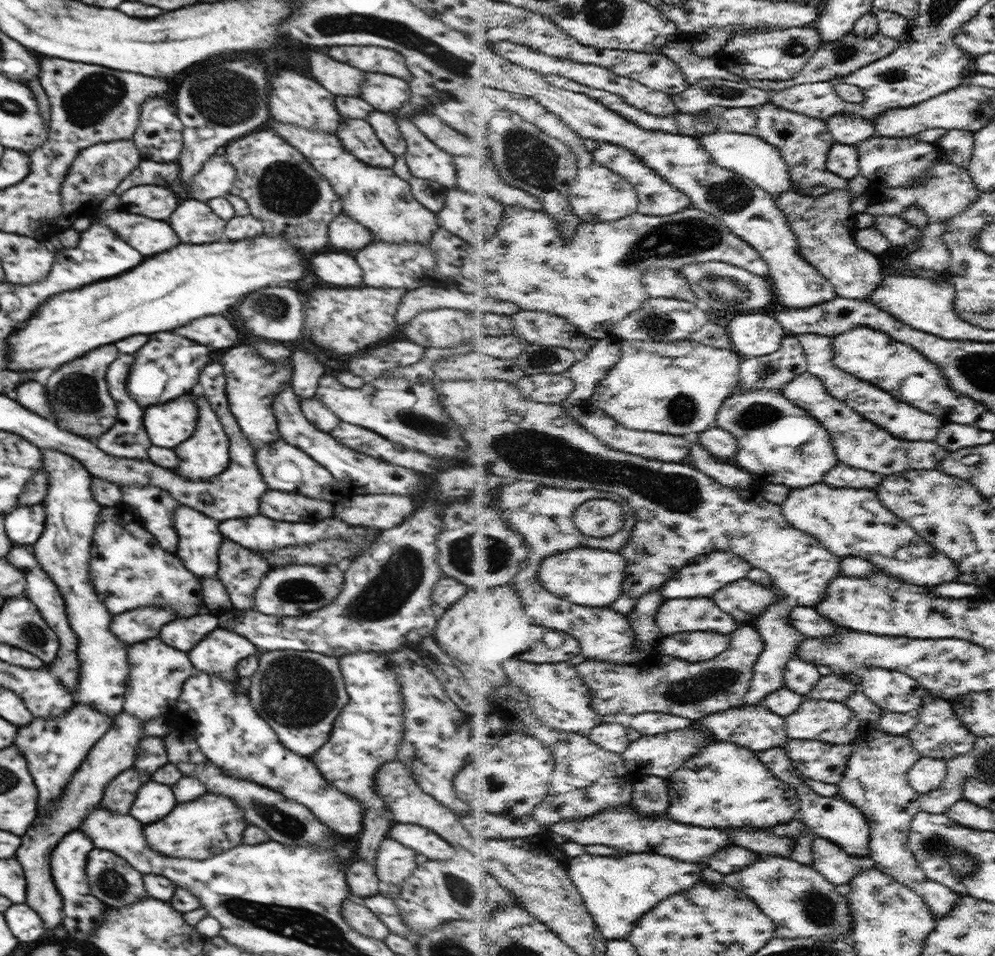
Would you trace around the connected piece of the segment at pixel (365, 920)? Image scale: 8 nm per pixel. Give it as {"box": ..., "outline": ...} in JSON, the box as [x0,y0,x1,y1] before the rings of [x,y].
{"box":[341,899,390,940],"outline":[[[345,899],[341,912],[343,919],[364,936],[384,940],[390,934],[389,928],[360,901],[355,903]]]}

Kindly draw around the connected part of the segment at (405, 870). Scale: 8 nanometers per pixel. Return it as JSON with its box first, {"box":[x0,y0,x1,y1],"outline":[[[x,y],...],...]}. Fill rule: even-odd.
{"box":[376,838,417,886],"outline":[[[386,838],[376,853],[376,873],[382,886],[396,884],[416,871],[417,853],[396,840]]]}

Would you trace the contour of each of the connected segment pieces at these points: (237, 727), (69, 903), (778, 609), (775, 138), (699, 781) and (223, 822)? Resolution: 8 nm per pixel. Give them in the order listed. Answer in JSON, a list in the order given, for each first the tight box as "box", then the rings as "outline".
[{"box":[177,670,365,836],"outline":[[[198,670],[196,672],[198,674],[189,676],[183,684],[177,702],[178,710],[186,716],[188,721],[192,720],[191,723],[196,728],[196,742],[200,744],[200,750],[204,752],[204,756],[208,756],[208,760],[211,760],[212,764],[220,766],[225,774],[254,781],[256,784],[264,785],[276,792],[282,792],[286,798],[298,800],[300,804],[308,806],[312,810],[312,814],[338,836],[352,836],[363,829],[365,816],[362,804],[356,798],[336,790],[333,784],[328,784],[329,781],[320,774],[316,765],[309,758],[284,747],[271,726],[256,712],[247,694],[240,694],[240,691],[234,690],[235,683],[233,682],[226,682],[218,676],[208,676]]]},{"box":[50,829,104,940],"outline":[[[76,829],[62,838],[60,844],[56,846],[56,852],[52,852],[52,856],[50,856],[54,884],[64,900],[62,926],[68,930],[68,934],[72,934],[78,940],[88,940],[94,924],[98,924],[98,920],[102,920],[102,916],[104,916],[104,904],[90,894],[86,880],[87,858],[94,848],[93,842],[82,831]]]},{"box":[746,567,808,704],"outline":[[[754,567],[749,577],[753,581],[768,585],[779,598],[779,602],[775,602],[767,612],[763,612],[759,616],[759,620],[754,622],[755,626],[762,633],[762,638],[766,640],[766,650],[761,654],[761,658],[759,658],[755,679],[753,680],[753,687],[750,689],[746,702],[750,704],[761,704],[773,692],[786,687],[787,666],[789,666],[790,660],[795,657],[796,651],[804,644],[804,640],[808,640],[808,638],[794,626],[793,610],[795,606],[791,604],[790,598],[785,596],[782,590],[779,590],[775,586],[770,573],[763,568]]]},{"box":[756,100,851,195],"outline":[[[771,100],[759,111],[759,123],[756,134],[762,136],[778,148],[790,166],[794,186],[803,195],[811,195],[811,190],[818,185],[851,190],[851,180],[840,176],[829,168],[829,154],[837,143],[827,121],[818,117],[808,116],[790,109],[778,106]]]},{"box":[667,740,803,828],"outline":[[[717,740],[710,742],[706,748],[702,750],[698,755],[692,757],[680,770],[677,770],[671,777],[670,780],[670,798],[671,805],[667,814],[678,822],[684,824],[693,824],[694,826],[704,826],[704,828],[742,828],[742,826],[760,826],[760,828],[772,828],[779,824],[786,824],[791,820],[798,818],[797,814],[802,810],[803,800],[799,790],[785,780],[782,777],[776,776],[774,771],[761,759],[759,751],[755,751],[753,748],[736,744],[735,742],[728,742]]]},{"box":[144,794,246,860],"outline":[[[204,794],[194,802],[178,804],[174,810],[163,816],[164,820],[144,826],[144,837],[150,849],[172,858],[204,860],[216,856],[220,852],[242,844],[242,830],[246,822],[242,820],[242,812],[237,804],[224,796]]]}]

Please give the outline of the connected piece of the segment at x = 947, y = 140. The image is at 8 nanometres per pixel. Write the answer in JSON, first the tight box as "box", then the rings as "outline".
{"box":[934,129,974,170],"outline":[[[952,129],[937,139],[934,144],[940,159],[944,158],[946,161],[968,170],[968,163],[974,154],[973,132]]]}

